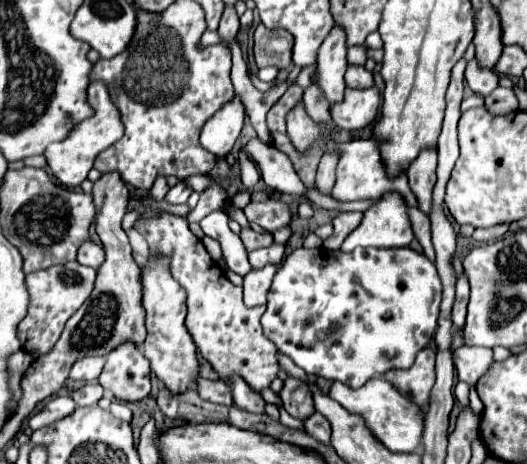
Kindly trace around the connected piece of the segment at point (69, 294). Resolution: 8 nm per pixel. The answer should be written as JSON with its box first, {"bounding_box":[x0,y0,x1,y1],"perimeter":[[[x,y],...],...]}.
{"bounding_box":[19,262,95,358],"perimeter":[[[67,262],[61,266],[53,266],[41,272],[27,274],[27,286],[31,294],[31,304],[25,320],[19,324],[19,340],[23,350],[29,354],[37,354],[39,358],[55,346],[59,340],[65,322],[81,308],[81,304],[89,298],[95,282],[95,270],[89,266],[81,266],[79,262]]]}

